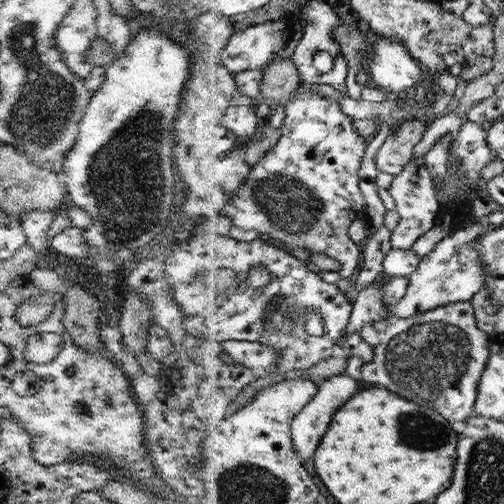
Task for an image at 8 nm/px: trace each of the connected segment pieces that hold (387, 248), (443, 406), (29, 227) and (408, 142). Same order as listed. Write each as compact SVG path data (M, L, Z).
M384 224L374 235L370 236L366 246L364 258L361 260L362 269L355 275L356 292L362 293L370 284L375 282L376 277L383 271L388 253L393 249L394 231Z
M392 276L382 281L382 286L382 302L389 311L389 317L361 330L363 338L375 349L375 360L368 363L353 357L344 373L435 408L452 422L466 421L478 399L479 380L490 359L494 342L483 329L478 328L474 305L470 301L456 302L414 318L400 318L394 309L406 295L410 278Z
M34 210L34 212L24 212L20 216L26 240L28 240L27 244L32 246L34 252L43 253L48 248L48 230L56 213L56 211Z
M418 116L405 122L401 127L399 130L393 129L376 154L378 170L395 177L404 172L406 166L412 162L416 147L425 138L429 126Z

